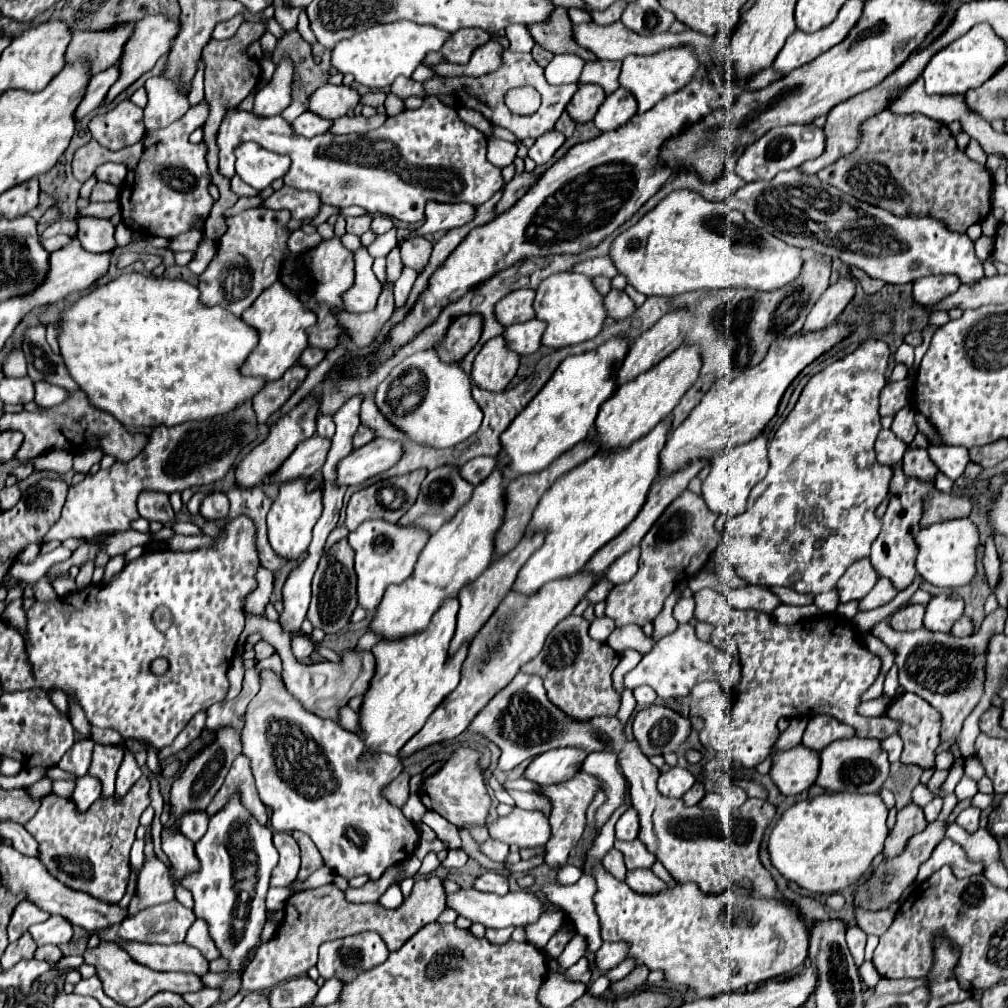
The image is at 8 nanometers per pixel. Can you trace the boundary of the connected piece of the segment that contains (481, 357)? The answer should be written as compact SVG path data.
M494 336L478 352L472 368L472 380L486 390L504 390L520 366L520 356L506 348L504 336Z

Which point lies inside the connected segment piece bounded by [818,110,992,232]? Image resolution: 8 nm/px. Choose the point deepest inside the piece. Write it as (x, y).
(910, 164)

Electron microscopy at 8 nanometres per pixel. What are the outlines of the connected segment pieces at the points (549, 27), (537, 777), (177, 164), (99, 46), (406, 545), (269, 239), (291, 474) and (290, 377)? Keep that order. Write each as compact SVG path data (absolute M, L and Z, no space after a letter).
M556 6L554 12L550 12L550 20L546 20L546 24L526 24L526 28L536 44L554 54L578 54L584 60L596 58L590 50L580 48L572 40L572 22L564 6Z
M552 748L536 756L524 770L524 778L538 784L558 784L570 780L582 766L586 752L580 748Z
M202 100L200 104L192 106L178 122L158 130L158 132L146 132L144 138L130 146L122 148L118 152L112 152L104 146L100 146L94 138L76 150L72 160L72 172L74 178L80 182L86 182L96 166L104 162L124 162L128 168L126 182L120 190L120 210L122 210L122 222L132 232L146 232L150 236L164 236L172 238L180 232L190 230L192 220L206 218L212 208L212 196L208 194L210 184L210 172L206 166L206 146L192 144L188 136L200 128L206 122L208 116L208 104Z
M124 24L106 32L76 32L66 50L66 62L80 60L82 56L90 56L94 60L94 68L90 74L98 74L106 70L110 64L116 64L122 56L122 46L132 34L134 24Z
M366 520L360 524L360 528L348 534L348 542L356 550L358 606L372 612L390 584L402 584L406 578L410 578L428 536L414 526L396 526L386 520Z
M266 206L246 208L236 216L226 218L226 232L218 240L216 256L208 264L206 272L198 276L200 296L206 306L220 304L236 316L242 316L246 308L278 280L280 266L284 260L284 252L288 250L290 230L286 224L290 222L290 212L272 210Z
M312 436L308 440L304 440L294 454L286 460L286 464L282 464L282 468L266 480L264 486L268 484L282 484L286 480L292 478L300 478L300 476L316 476L322 472L322 466L326 462L326 452L330 450L332 440L320 438L320 436Z
M294 364L284 372L282 378L268 382L264 390L254 396L252 402L258 424L264 424L272 412L282 408L282 404L292 396L292 392L304 382L306 376L308 376L308 368L304 368L302 364Z

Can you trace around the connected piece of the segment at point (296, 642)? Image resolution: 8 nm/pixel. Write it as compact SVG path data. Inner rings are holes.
M294 634L292 636L292 654L298 660L306 660L314 650L314 644L310 642L310 638L306 634Z

